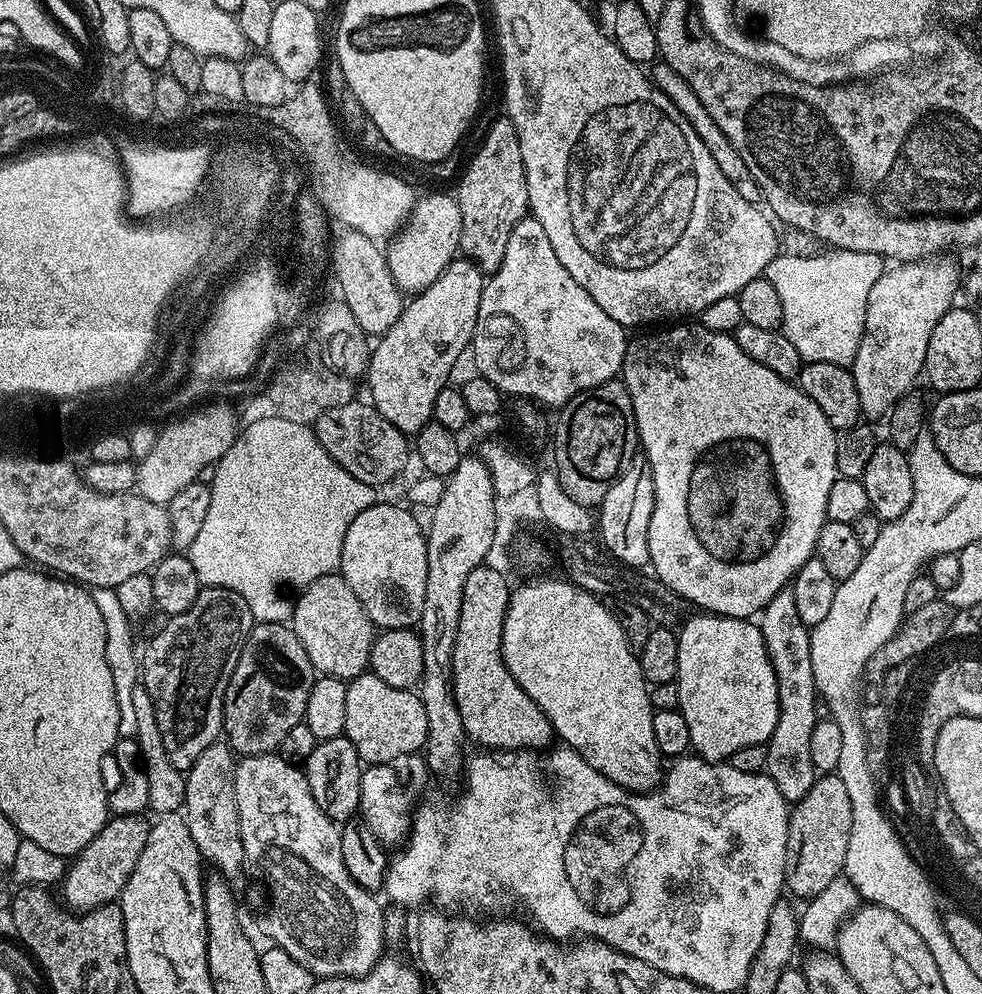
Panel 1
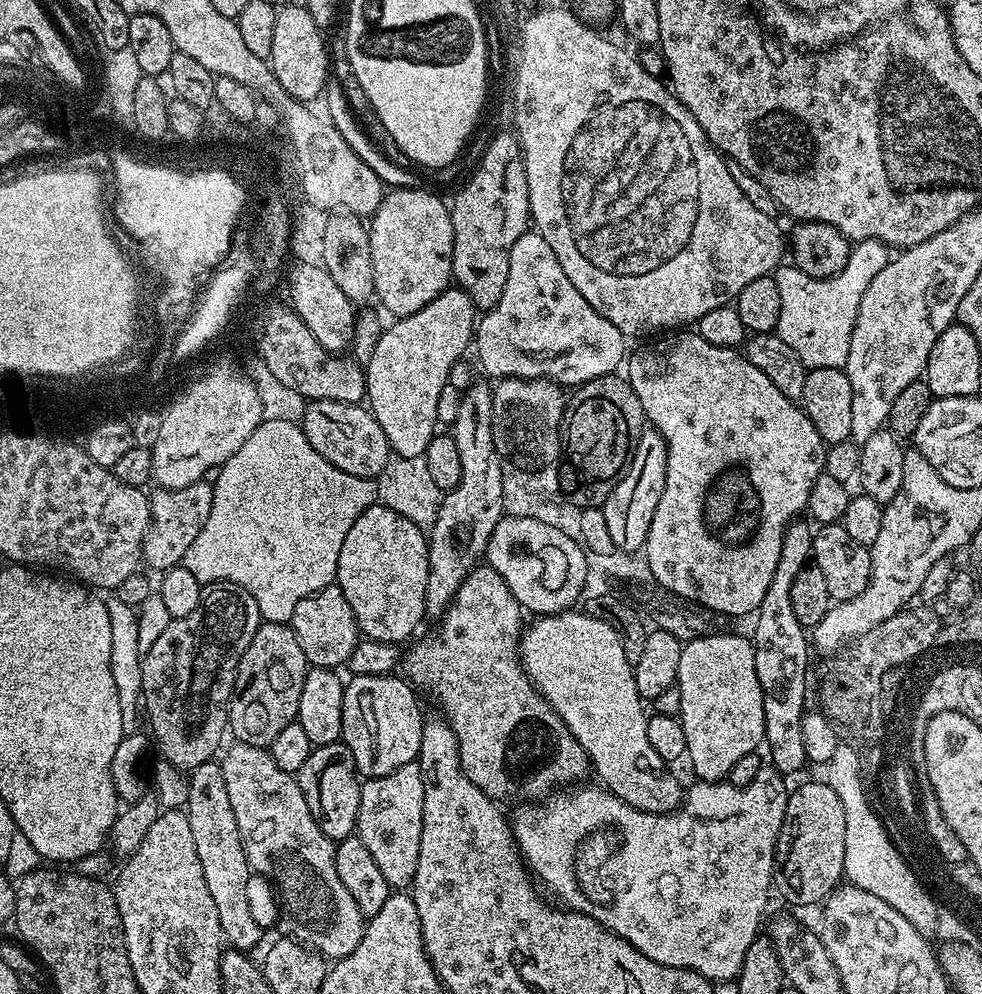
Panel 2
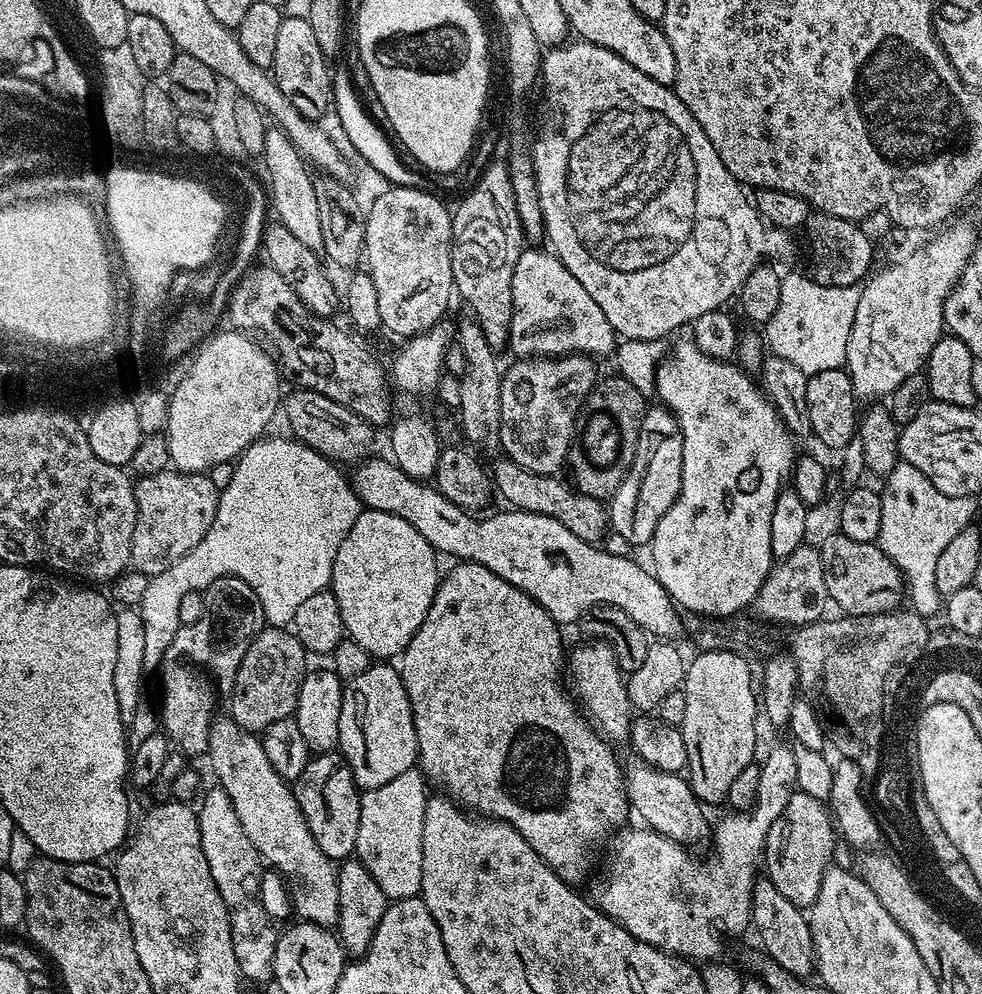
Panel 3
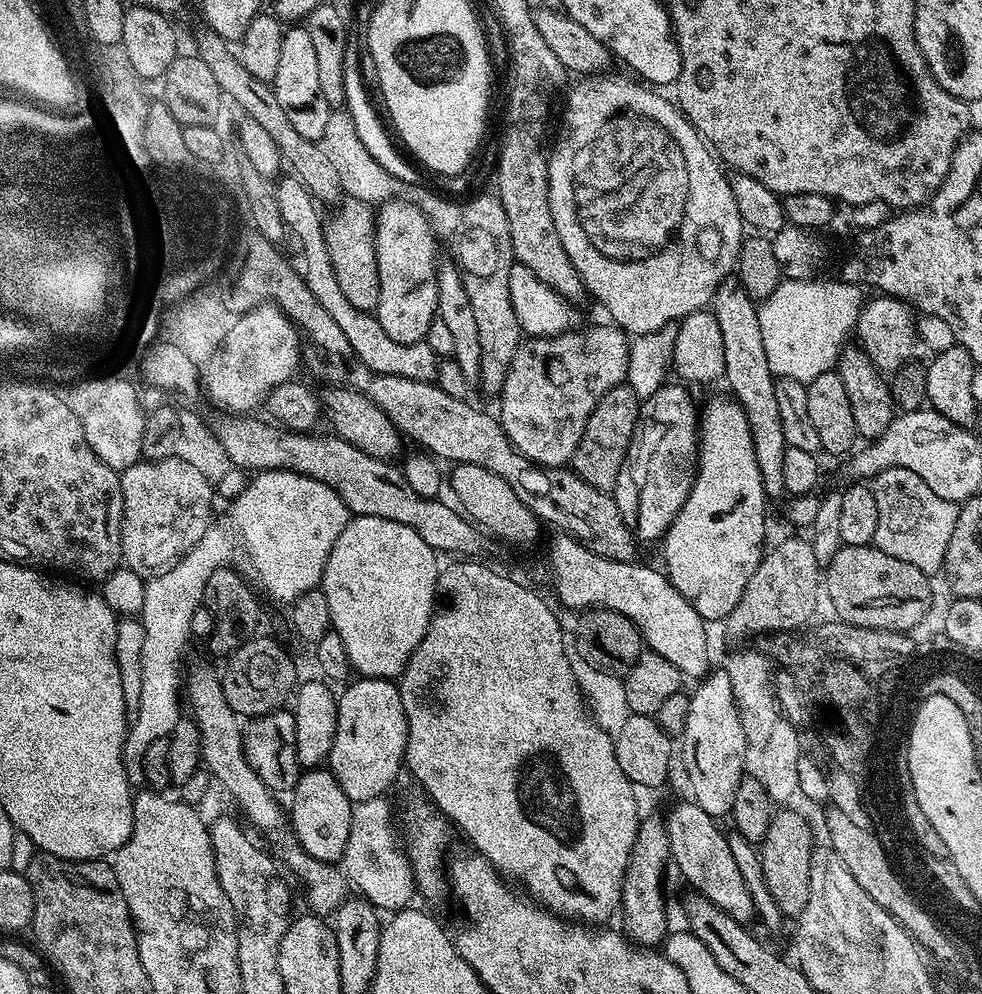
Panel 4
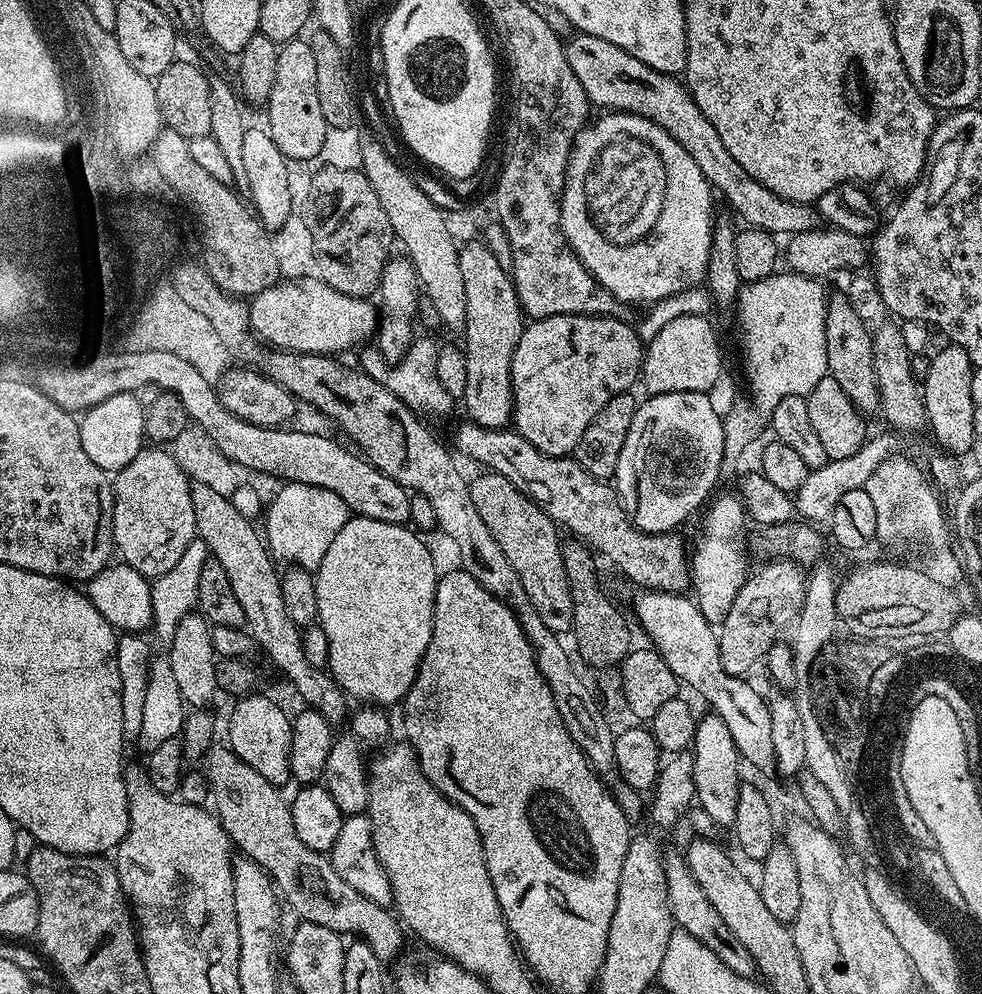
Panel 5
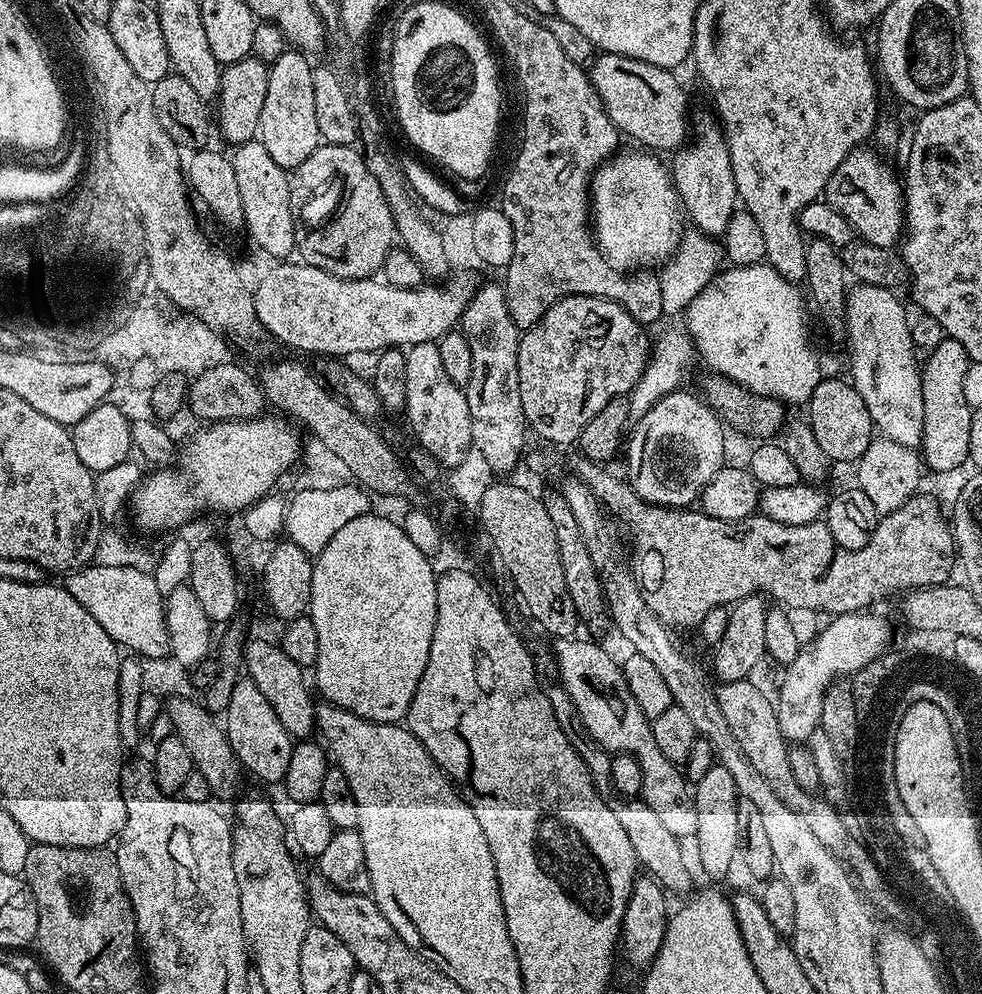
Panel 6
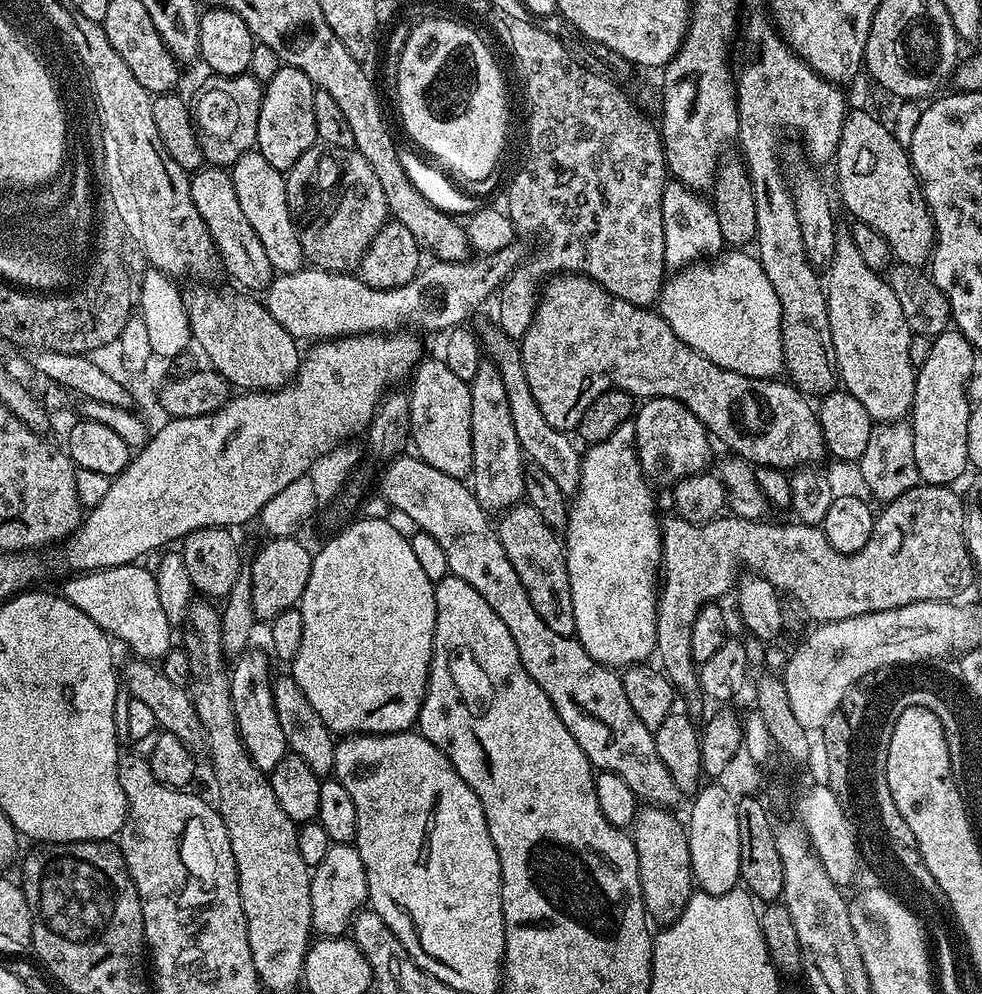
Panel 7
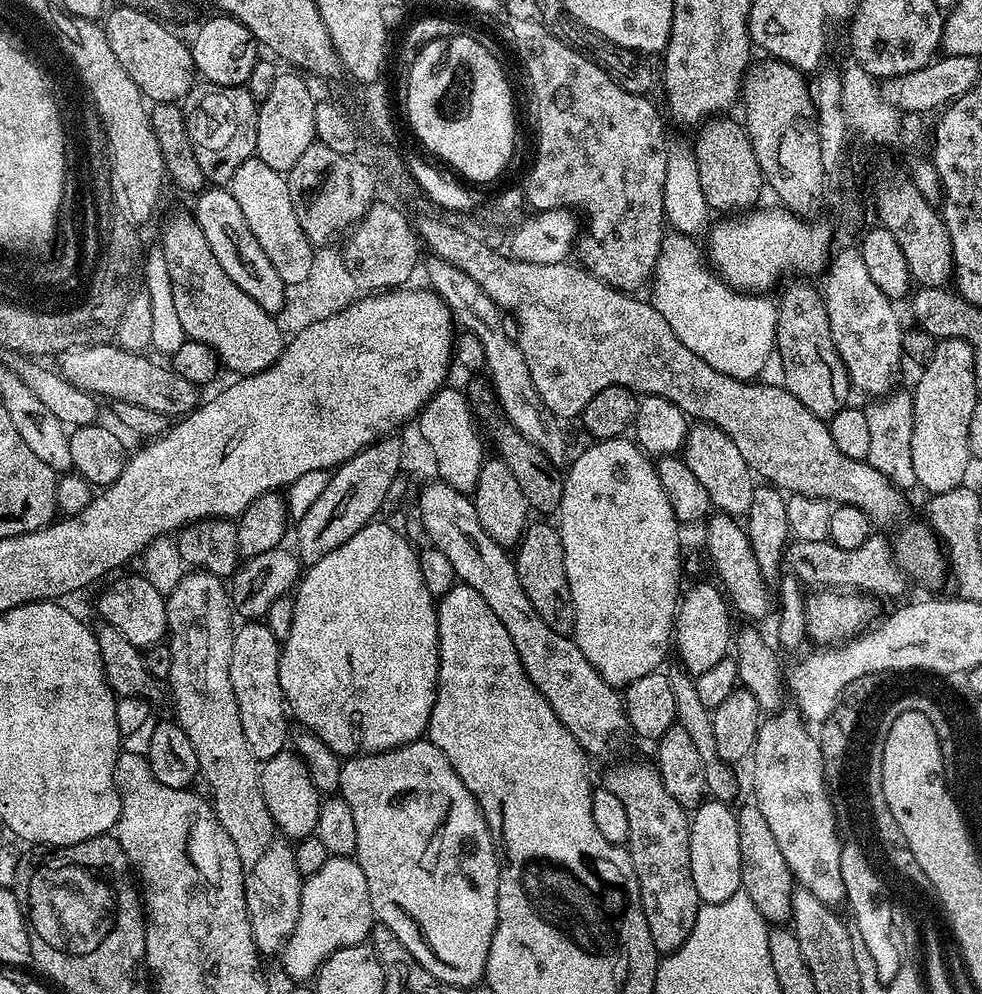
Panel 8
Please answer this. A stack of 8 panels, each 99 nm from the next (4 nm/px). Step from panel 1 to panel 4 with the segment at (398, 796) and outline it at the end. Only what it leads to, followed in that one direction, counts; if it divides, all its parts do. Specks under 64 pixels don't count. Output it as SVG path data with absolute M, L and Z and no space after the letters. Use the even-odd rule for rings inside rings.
M379 796L370 798L370 802L355 805L350 818L350 838L346 841L346 850L342 861L345 880L353 889L356 888L363 899L369 900L374 907L384 914L395 914L413 903L412 896L417 895L416 879L412 877L412 863L408 861L401 837L398 835L398 824L392 821L392 804L388 798Z

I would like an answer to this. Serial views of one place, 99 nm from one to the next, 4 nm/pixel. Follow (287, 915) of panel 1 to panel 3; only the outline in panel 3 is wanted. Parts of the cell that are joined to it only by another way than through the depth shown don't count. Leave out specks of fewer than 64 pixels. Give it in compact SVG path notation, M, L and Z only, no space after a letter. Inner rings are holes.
M217 718L213 720L208 735L207 760L213 774L216 775L215 783L222 790L226 790L226 794L230 794L230 802L234 802L234 811L238 813L238 822L242 822L246 838L254 842L261 861L267 867L269 864L280 871L280 876L288 887L288 896L292 899L292 908L300 915L297 917L306 924L335 925L338 918L337 869L333 861L328 860L326 854L322 854L322 850L318 850L314 836L310 834L310 828L306 826L306 820L296 801L293 785L283 780L270 766L261 737L255 732L247 732L244 728L238 727L230 718Z

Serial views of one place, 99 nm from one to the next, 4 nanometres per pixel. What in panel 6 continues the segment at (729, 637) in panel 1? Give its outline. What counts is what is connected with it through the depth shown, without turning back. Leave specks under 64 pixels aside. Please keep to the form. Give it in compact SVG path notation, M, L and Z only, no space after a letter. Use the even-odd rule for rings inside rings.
M719 762L713 763L710 770L700 780L695 781L694 795L698 806L698 830L694 837L696 852L700 855L700 864L708 876L724 876L732 868L732 863L737 863L740 846L740 827L738 826L738 814L740 813L740 791L736 788L734 774L723 768Z

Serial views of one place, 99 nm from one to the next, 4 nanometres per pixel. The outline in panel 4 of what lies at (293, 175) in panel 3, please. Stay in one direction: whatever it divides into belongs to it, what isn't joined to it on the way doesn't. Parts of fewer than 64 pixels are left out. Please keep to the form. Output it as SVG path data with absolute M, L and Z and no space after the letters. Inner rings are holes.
M295 178L281 179L276 188L278 198L278 210L282 210L285 229L292 232L300 239L300 248L304 251L304 268L302 275L310 294L318 298L322 310L338 322L338 327L342 329L342 334L346 334L346 339L350 341L350 346L370 370L378 374L394 374L395 376L405 376L415 380L435 381L438 355L428 342L419 344L403 344L394 342L386 330L377 322L375 315L358 310L346 302L342 290L338 290L338 278L334 278L334 266L330 266L330 250L326 250L326 238L324 237L324 220L320 216L321 209L314 203L312 196L306 191L304 185Z

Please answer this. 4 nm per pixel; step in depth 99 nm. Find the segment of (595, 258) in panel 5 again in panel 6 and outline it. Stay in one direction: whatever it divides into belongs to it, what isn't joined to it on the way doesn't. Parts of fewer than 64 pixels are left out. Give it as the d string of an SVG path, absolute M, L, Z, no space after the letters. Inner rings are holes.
M651 150L636 151L640 152L621 151L597 168L592 173L590 185L590 228L596 245L613 268L621 270L648 270L653 267L651 264L660 266L671 261L686 231L686 216L682 211L680 195L676 192L669 165L665 161L663 164L660 161L663 159Z

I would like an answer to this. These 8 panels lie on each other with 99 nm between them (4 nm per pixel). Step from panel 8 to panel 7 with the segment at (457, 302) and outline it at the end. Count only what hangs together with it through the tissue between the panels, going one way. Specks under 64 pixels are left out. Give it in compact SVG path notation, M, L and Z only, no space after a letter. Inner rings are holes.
M489 322L484 329L478 332L483 351L487 359L498 366L498 374L502 374L502 382L506 386L506 402L510 402L510 418L514 421L514 434L518 434L518 442L522 446L525 457L531 463L537 464L550 479L556 483L558 490L569 498L575 497L580 485L581 449L572 445L572 436L567 432L559 432L538 410L538 402L534 402L534 394L530 394L530 384L526 382L526 370L520 361L520 346L504 333L500 325Z

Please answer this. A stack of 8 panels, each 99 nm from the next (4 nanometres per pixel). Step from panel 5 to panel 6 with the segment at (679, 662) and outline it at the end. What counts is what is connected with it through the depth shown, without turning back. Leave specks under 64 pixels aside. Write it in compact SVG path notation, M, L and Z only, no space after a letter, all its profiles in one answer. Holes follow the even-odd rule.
M751 679L735 680L729 684L721 683L720 688L715 689L716 701L720 703L726 726L730 726L734 738L738 738L738 746L742 746L742 754L750 758L750 763L758 769L758 774L762 774L762 778L766 778L766 782L774 782L774 786L794 786L794 783L786 784L790 780L784 780L788 778L786 772L790 770L789 745L780 732L773 697L768 697L758 685L752 683Z

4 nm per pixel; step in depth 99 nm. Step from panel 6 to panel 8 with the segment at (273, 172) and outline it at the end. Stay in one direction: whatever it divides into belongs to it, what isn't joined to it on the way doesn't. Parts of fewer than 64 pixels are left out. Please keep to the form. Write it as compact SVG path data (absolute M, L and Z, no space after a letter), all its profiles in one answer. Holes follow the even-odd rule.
M253 158L242 162L242 166L234 170L230 191L246 217L254 238L258 238L262 250L266 250L266 258L270 258L274 270L278 270L278 278L282 278L285 285L305 281L310 276L314 246L306 238L298 222L298 214L294 214L294 202L290 202L285 173L266 166L266 162L259 158Z

